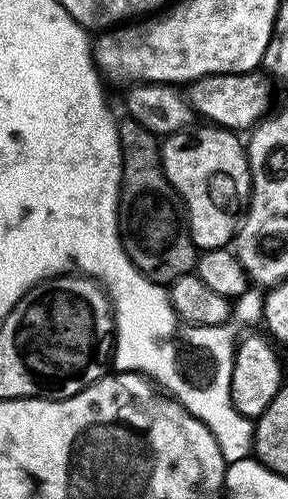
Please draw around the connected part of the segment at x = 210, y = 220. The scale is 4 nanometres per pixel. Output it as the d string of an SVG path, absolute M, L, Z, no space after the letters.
M199 124L190 130L166 135L163 148L163 171L182 198L185 217L191 228L191 239L200 251L227 246L239 230L239 223L251 201L251 169L247 163L245 142L236 131L224 130L214 124Z

